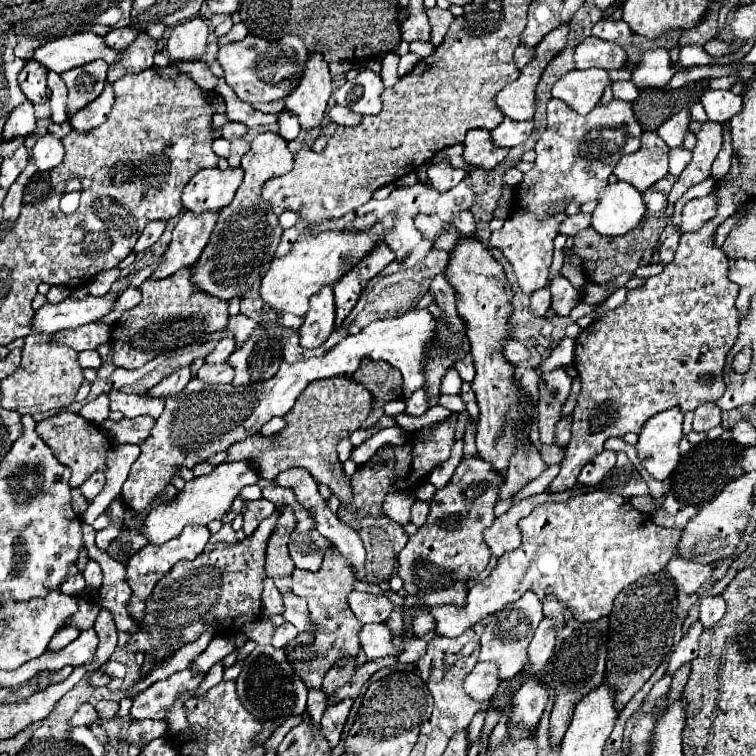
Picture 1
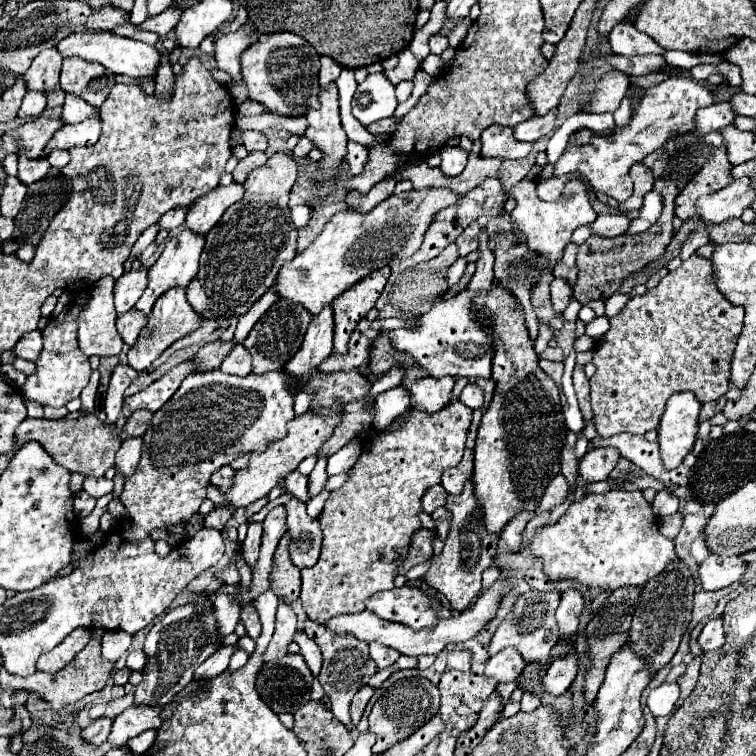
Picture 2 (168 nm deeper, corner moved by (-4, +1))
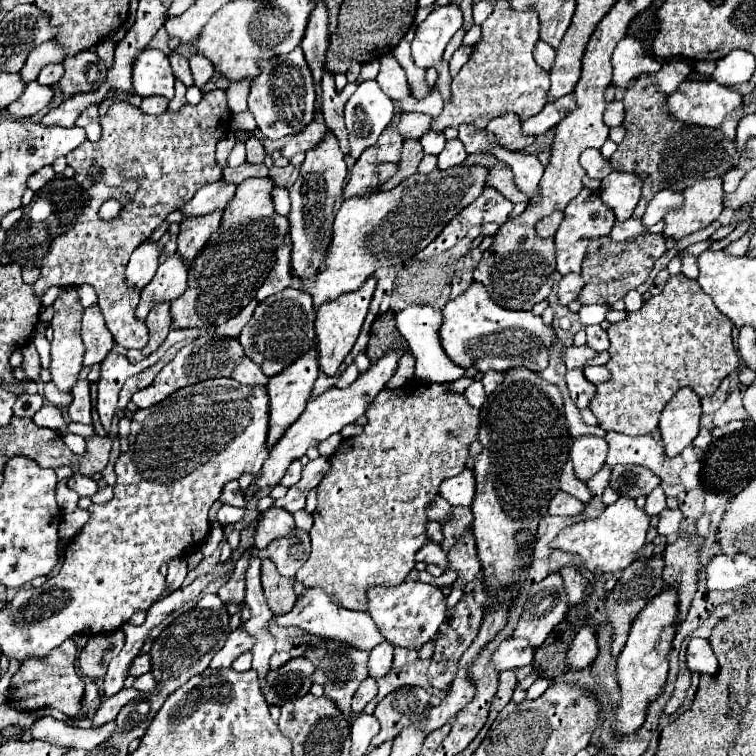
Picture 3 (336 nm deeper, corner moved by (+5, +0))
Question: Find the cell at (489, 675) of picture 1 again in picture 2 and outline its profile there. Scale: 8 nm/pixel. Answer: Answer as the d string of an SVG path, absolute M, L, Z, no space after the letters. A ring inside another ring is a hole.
M504 648L488 660L486 676L496 678L498 682L512 682L522 674L524 666L526 662L520 652L516 652L516 648Z

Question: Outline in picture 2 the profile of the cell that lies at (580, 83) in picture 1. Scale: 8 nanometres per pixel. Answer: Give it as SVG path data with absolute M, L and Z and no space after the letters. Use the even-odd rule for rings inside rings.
M608 72L598 82L598 88L594 96L582 104L584 110L590 112L614 112L620 106L620 100L624 98L624 92L628 90L630 82L628 76L622 72Z

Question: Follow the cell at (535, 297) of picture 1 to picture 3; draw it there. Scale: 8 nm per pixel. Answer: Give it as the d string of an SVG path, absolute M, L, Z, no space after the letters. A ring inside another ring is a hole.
M569 273L565 275L561 281L559 281L559 291L557 291L557 297L559 297L559 305L569 305L573 299L575 299L575 293L583 287L583 279L575 273Z

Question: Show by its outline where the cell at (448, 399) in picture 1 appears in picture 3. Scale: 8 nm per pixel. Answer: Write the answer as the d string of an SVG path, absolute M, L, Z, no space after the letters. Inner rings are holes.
M473 381L467 389L465 389L465 399L467 399L467 403L471 405L471 407L481 407L483 405L483 401L485 401L485 391L483 391L483 385L481 385L481 381Z

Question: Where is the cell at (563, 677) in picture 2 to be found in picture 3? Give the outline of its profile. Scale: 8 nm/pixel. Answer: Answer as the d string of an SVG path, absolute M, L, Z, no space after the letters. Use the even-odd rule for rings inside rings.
M587 623L573 639L565 663L569 671L579 671L591 665L591 661L597 657L597 639L595 639L595 629L591 623Z

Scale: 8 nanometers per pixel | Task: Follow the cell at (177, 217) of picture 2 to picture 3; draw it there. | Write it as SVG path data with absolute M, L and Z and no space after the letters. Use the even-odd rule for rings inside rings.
M217 181L211 185L201 187L195 197L191 201L187 201L187 205L183 205L179 211L183 215L205 215L211 213L215 209L225 209L227 203L231 201L231 197L235 195L235 187L233 183L227 181Z

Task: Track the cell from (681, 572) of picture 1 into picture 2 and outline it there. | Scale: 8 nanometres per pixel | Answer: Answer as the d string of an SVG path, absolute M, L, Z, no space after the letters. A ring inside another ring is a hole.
M710 554L698 570L698 578L704 590L720 590L738 580L746 572L746 562L740 556L718 556Z

